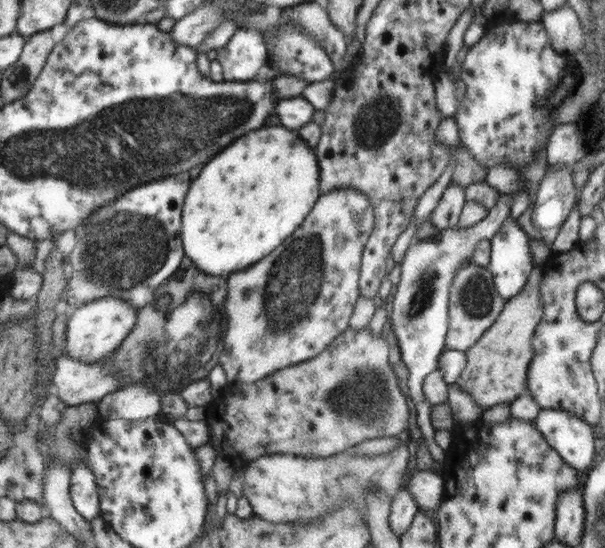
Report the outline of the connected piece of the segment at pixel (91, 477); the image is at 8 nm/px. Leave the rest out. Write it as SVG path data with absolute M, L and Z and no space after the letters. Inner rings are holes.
M86 461L75 465L72 470L72 499L76 509L91 522L102 515L96 475Z

